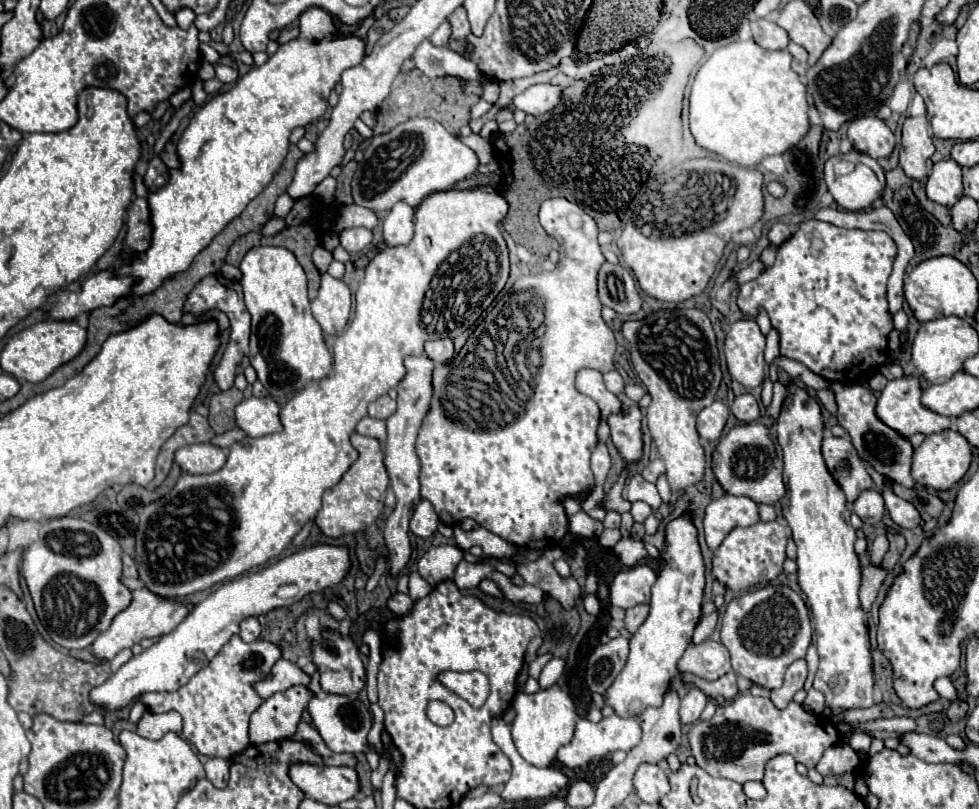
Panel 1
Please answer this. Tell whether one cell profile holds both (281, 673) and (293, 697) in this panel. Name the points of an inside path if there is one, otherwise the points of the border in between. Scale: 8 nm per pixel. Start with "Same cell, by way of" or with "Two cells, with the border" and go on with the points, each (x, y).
Two cells, with the border (263, 700), (267, 700), (272, 694), (288, 690), (288, 688), (296, 686), (308, 687)

